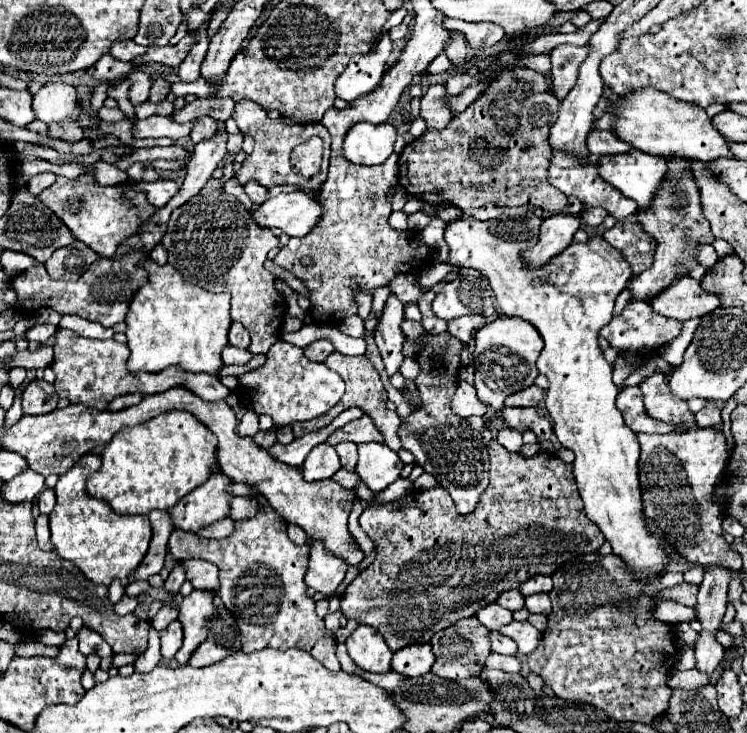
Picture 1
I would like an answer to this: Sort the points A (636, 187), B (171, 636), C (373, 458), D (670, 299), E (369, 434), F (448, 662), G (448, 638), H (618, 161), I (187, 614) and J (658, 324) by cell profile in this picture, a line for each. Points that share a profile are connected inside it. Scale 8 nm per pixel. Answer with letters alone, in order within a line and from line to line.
A H
B
C
D
E
F G
I
J

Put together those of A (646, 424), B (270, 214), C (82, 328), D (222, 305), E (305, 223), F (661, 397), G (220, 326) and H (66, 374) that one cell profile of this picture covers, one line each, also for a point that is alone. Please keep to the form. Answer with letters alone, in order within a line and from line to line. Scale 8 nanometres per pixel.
A
B E
C
D G
F
H

